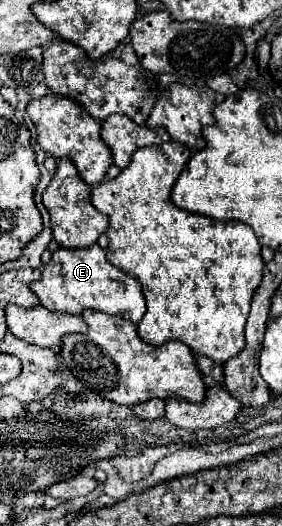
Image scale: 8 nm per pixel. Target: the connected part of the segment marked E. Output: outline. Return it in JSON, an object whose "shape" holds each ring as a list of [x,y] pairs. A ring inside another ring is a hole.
{"shape":[[[99,244],[77,250],[59,248],[57,252],[53,252],[49,264],[43,268],[41,280],[31,282],[29,286],[39,296],[41,306],[65,314],[81,314],[85,308],[95,308],[105,314],[129,318],[133,324],[137,324],[147,310],[141,284],[135,280],[133,274],[115,268],[107,260],[105,250]]]}

